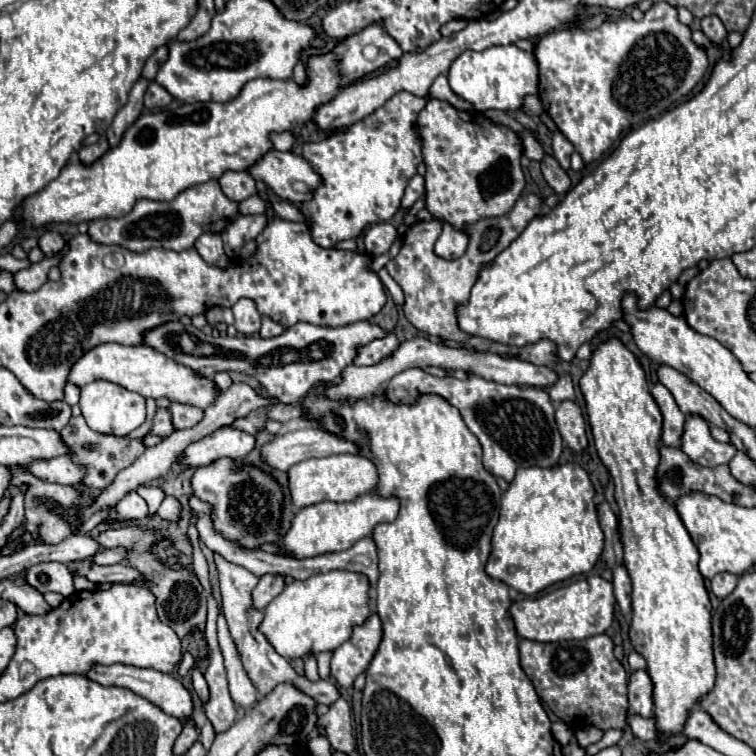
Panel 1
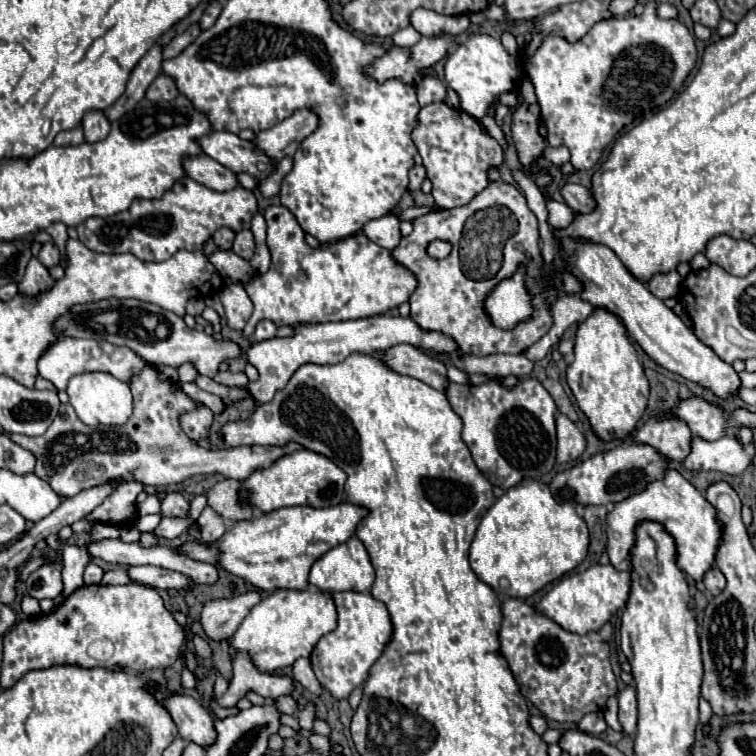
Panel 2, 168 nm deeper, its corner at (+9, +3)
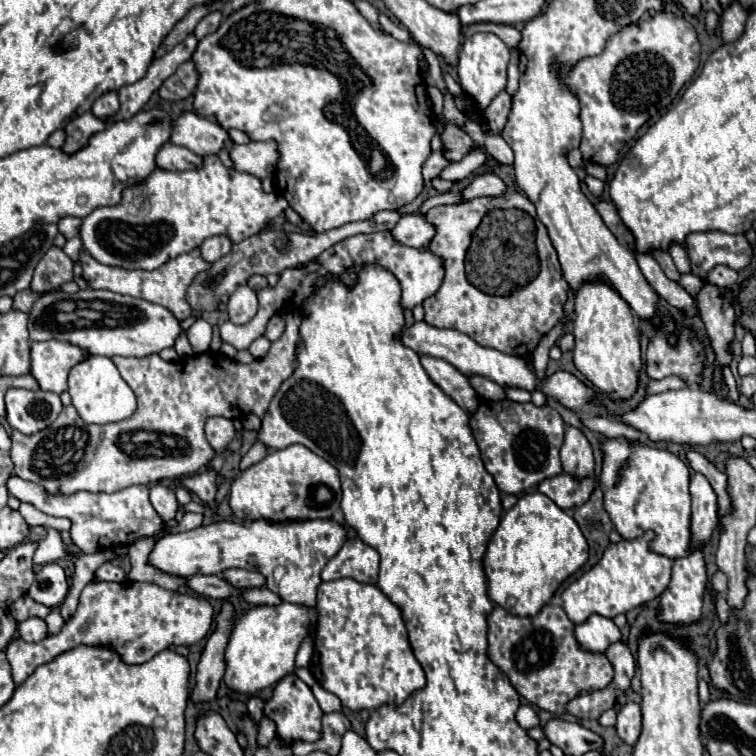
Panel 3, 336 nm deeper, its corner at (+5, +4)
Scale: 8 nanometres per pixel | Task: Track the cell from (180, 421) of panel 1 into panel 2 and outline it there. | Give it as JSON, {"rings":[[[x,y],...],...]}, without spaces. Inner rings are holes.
{"rings":[[[198,405],[198,407],[190,409],[188,413],[180,415],[180,427],[184,429],[184,433],[190,439],[200,439],[200,437],[206,437],[212,417],[214,417],[214,413],[208,407]]]}

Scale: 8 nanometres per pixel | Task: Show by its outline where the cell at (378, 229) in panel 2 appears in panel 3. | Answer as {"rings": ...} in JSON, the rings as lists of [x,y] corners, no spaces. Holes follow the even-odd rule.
{"rings":[[[406,214],[392,230],[392,236],[398,244],[422,248],[432,242],[432,236],[436,236],[436,226],[428,224],[422,214]]]}

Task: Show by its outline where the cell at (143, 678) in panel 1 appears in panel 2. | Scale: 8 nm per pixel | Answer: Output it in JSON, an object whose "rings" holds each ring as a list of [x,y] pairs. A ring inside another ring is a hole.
{"rings":[[[146,685],[146,691],[170,713],[182,739],[194,741],[202,747],[214,743],[216,731],[212,717],[194,697],[184,693],[174,693],[166,685],[156,685],[156,687]]]}

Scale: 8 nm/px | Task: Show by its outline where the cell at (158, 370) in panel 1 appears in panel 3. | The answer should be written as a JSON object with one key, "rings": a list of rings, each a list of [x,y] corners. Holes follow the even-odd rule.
{"rings":[[[48,340],[30,344],[30,374],[38,382],[40,390],[62,394],[66,390],[66,378],[74,364],[78,364],[86,352],[74,344]]]}

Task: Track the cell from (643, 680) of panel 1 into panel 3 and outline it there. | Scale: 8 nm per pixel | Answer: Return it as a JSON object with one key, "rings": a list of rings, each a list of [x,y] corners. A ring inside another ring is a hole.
{"rings":[[[636,702],[624,704],[618,712],[618,722],[616,722],[616,732],[618,732],[620,740],[634,746],[640,736],[640,726],[642,726],[640,706]]]}

